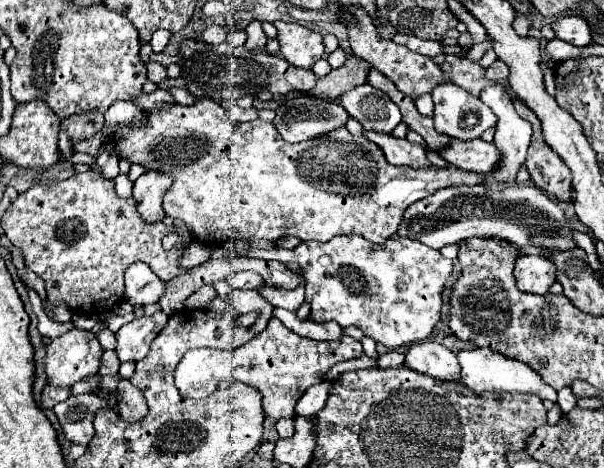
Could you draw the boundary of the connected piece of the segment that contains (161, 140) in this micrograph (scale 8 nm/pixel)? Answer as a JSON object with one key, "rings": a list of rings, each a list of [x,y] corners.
{"rings":[[[202,98],[190,106],[166,104],[156,110],[144,110],[144,120],[140,124],[126,124],[120,128],[104,124],[104,128],[92,138],[76,142],[74,152],[84,152],[92,158],[98,158],[108,140],[116,144],[120,158],[140,164],[148,172],[158,170],[174,178],[172,186],[164,194],[166,216],[182,220],[192,230],[196,240],[212,248],[226,246],[234,240],[252,238],[276,242],[290,234],[304,242],[328,242],[334,236],[358,234],[370,242],[382,244],[396,234],[402,214],[410,204],[434,194],[440,188],[484,182],[484,176],[464,172],[454,166],[412,170],[388,164],[388,160],[384,160],[384,152],[380,152],[376,144],[364,136],[352,136],[346,128],[338,128],[336,132],[316,140],[286,144],[272,122],[254,120],[234,124],[226,116],[224,106],[208,98]]]}

